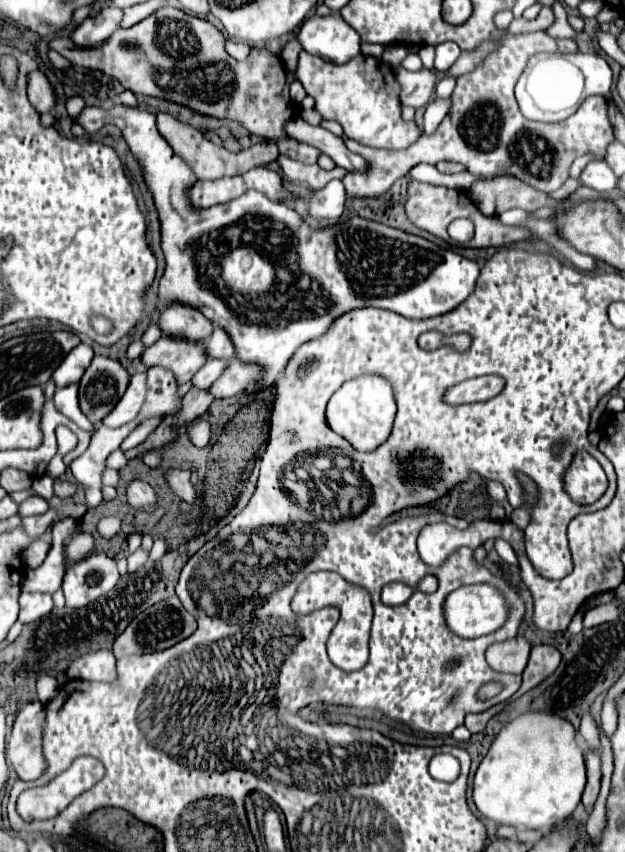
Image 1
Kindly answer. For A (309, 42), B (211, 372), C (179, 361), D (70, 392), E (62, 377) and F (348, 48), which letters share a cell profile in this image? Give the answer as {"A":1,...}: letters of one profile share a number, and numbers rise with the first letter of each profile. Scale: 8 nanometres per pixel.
{"A":1,"B":2,"C":3,"D":4,"E":5,"F":1}

